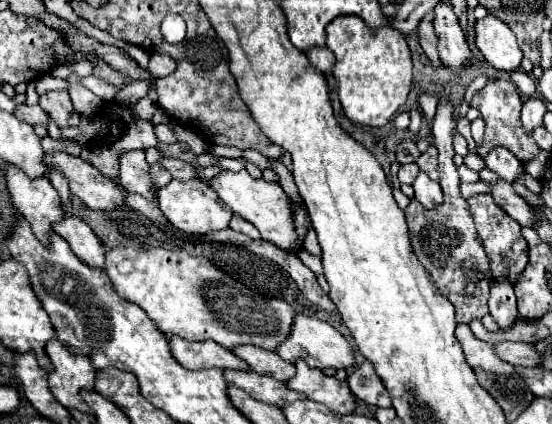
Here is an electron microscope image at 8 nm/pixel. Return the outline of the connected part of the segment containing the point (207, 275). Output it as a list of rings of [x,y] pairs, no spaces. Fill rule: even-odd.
[[[106,248],[106,268],[104,272],[114,284],[114,290],[126,298],[128,302],[138,304],[146,310],[148,318],[156,324],[156,328],[164,334],[176,334],[186,340],[214,340],[216,344],[232,350],[236,346],[260,346],[264,350],[274,350],[288,338],[292,328],[292,318],[296,316],[294,308],[278,298],[264,298],[244,284],[236,282],[228,274],[224,274],[214,262],[204,256],[190,256],[184,250],[166,250],[166,248]]]

